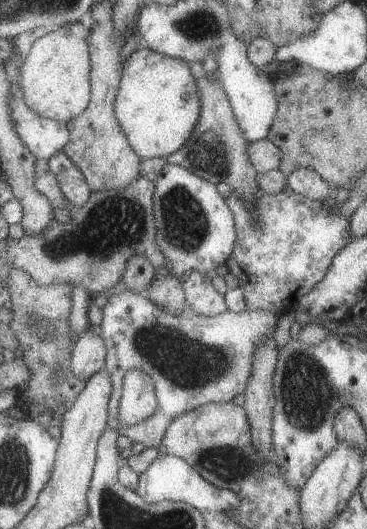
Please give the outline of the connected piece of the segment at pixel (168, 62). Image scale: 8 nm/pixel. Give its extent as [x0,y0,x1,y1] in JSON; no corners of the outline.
[114,45,199,159]

